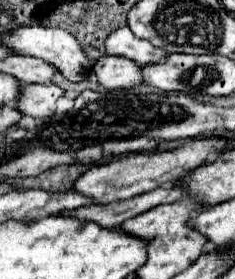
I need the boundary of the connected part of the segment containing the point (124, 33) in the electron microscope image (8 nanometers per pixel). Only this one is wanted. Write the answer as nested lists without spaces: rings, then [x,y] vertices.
[[[127,26],[125,28],[117,28],[115,32],[111,32],[107,36],[107,40],[105,40],[105,52],[107,54],[125,56],[129,60],[135,60],[141,66],[143,64],[159,62],[167,54],[163,48],[155,48],[151,42],[135,38]]]

